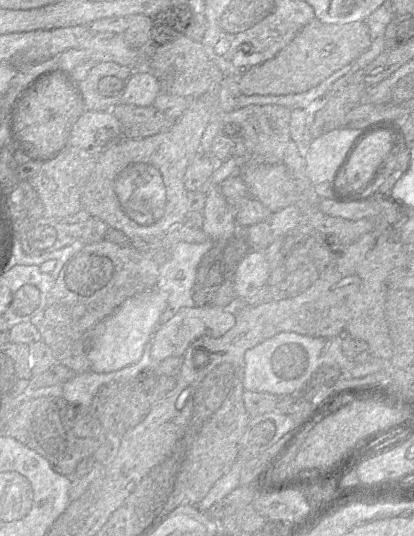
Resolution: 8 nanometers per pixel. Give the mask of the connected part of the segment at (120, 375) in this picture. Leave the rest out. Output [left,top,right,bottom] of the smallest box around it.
[26,341,153,412]

